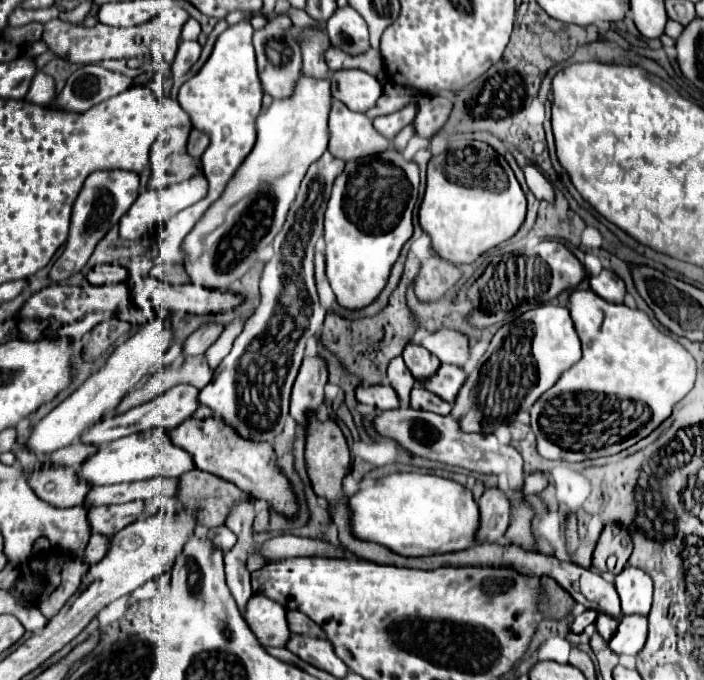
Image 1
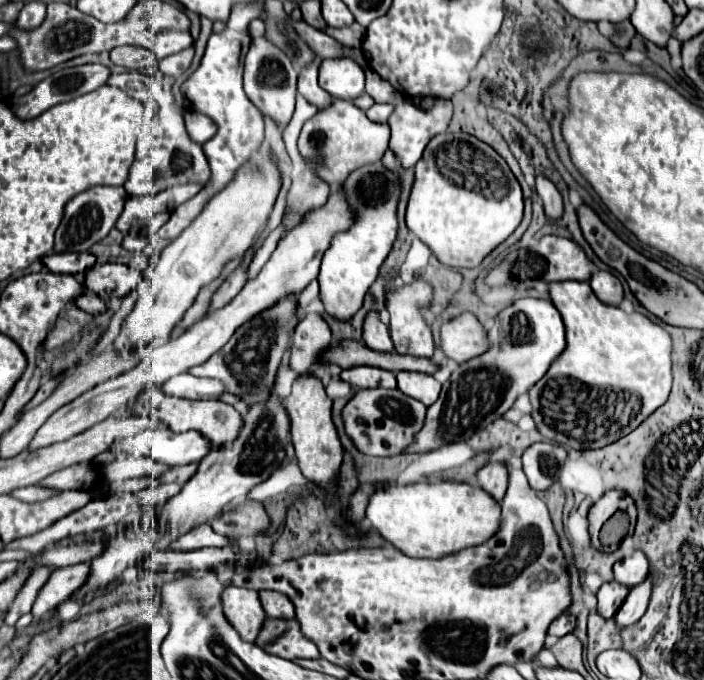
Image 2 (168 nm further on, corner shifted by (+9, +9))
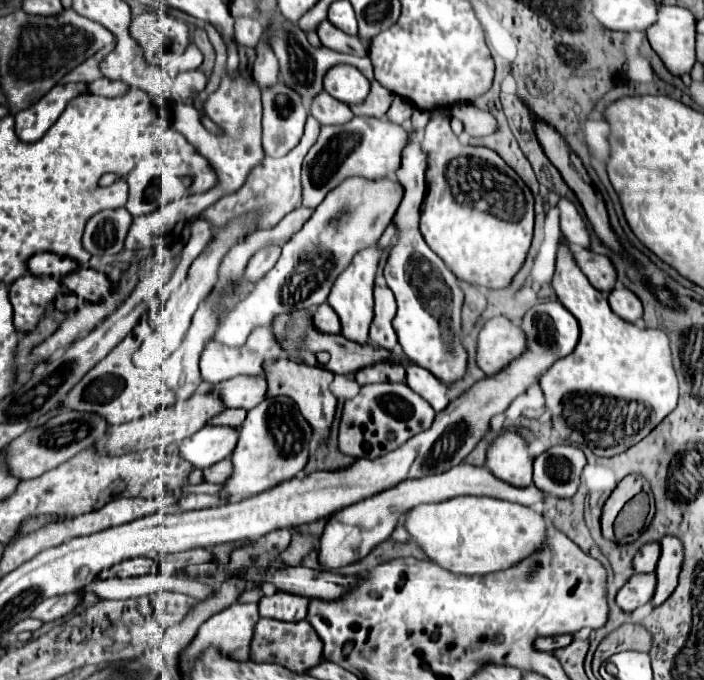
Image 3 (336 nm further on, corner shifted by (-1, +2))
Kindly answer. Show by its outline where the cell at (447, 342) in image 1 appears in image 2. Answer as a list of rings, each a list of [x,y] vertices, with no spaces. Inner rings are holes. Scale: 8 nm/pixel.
[[[461,313],[441,327],[443,351],[457,363],[465,363],[489,349],[487,331],[473,313]]]

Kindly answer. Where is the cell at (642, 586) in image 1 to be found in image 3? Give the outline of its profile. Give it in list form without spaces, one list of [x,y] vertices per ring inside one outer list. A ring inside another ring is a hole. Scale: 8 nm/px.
[[[657,542],[645,544],[645,546],[637,552],[637,556],[633,558],[633,570],[635,570],[635,574],[655,572],[657,560],[659,560],[659,544],[657,544]]]

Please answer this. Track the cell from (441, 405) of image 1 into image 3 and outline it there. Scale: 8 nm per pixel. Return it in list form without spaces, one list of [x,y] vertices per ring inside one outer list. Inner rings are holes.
[[[411,362],[411,366],[407,366],[405,382],[413,392],[417,392],[423,400],[427,400],[435,412],[441,412],[449,404],[447,384],[443,384],[429,370],[425,370],[413,362]]]

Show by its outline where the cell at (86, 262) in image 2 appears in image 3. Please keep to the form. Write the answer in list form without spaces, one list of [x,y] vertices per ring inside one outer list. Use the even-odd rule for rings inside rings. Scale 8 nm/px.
[[[43,252],[43,254],[35,254],[31,260],[29,260],[29,272],[35,274],[35,276],[51,276],[51,278],[63,278],[71,272],[79,270],[79,262],[77,260],[71,260],[71,258],[63,258],[63,256],[57,256],[57,254],[49,254],[49,252]]]

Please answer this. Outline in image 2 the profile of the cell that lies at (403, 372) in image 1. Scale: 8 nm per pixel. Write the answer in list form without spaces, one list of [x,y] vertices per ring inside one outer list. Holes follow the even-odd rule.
[[[369,311],[363,323],[363,343],[375,351],[393,351],[389,329],[379,319],[379,311]]]

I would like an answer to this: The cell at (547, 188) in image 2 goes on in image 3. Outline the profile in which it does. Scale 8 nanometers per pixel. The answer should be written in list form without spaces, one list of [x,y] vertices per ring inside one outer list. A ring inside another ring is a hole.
[[[559,198],[557,208],[561,210],[561,234],[569,244],[581,244],[583,248],[589,248],[589,234],[583,224],[581,214],[569,202],[567,198]]]

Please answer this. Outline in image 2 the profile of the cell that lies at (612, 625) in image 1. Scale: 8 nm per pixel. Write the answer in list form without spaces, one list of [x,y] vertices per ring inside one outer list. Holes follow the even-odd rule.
[[[617,581],[603,583],[603,587],[601,587],[599,593],[597,593],[599,613],[601,613],[605,619],[613,617],[613,615],[619,611],[621,603],[625,601],[627,593],[629,593],[629,587],[621,587],[621,583],[617,583]]]

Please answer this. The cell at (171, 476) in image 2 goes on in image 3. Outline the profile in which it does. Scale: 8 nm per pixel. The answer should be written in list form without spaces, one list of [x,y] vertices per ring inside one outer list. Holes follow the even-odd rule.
[[[221,460],[209,468],[203,470],[203,480],[213,484],[223,484],[227,480],[227,474],[231,474],[231,460]]]

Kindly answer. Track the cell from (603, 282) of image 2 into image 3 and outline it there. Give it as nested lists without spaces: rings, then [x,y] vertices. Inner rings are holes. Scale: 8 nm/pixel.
[[[623,286],[613,288],[613,290],[609,292],[607,300],[609,300],[611,310],[613,310],[617,316],[621,316],[623,320],[627,320],[627,322],[635,322],[635,320],[641,318],[641,314],[643,314],[641,300],[639,300],[631,290],[627,290],[627,288],[623,288]]]

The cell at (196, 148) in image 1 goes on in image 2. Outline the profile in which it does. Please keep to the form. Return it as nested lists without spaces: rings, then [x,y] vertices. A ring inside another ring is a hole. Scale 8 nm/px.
[[[185,111],[185,127],[189,137],[197,143],[205,143],[217,133],[217,125],[213,123],[213,119],[197,111]]]

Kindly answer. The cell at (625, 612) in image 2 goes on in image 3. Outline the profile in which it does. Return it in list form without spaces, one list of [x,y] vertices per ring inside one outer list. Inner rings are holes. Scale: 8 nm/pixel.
[[[665,536],[661,540],[661,558],[659,558],[659,564],[655,570],[657,586],[655,586],[655,594],[651,598],[653,608],[661,606],[671,596],[671,592],[675,590],[677,576],[681,570],[681,560],[683,560],[681,542],[677,538]]]

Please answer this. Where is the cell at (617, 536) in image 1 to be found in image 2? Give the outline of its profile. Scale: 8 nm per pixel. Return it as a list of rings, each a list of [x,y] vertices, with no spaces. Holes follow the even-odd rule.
[[[611,489],[607,491],[597,503],[593,503],[593,507],[589,509],[589,533],[591,533],[591,543],[593,547],[601,549],[599,543],[599,529],[601,525],[617,511],[617,509],[625,509],[631,513],[631,517],[635,519],[635,505],[633,499],[623,493],[621,489]]]

